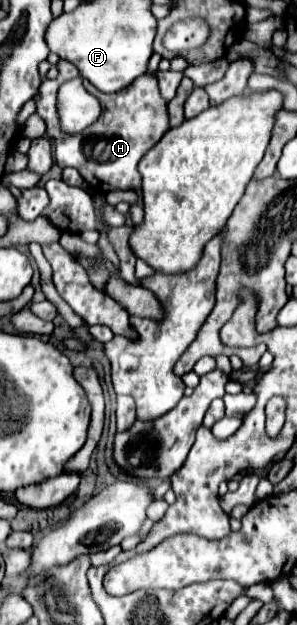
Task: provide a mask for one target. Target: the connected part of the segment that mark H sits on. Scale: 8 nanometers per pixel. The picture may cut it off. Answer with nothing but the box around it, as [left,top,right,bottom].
[37,61,169,193]

